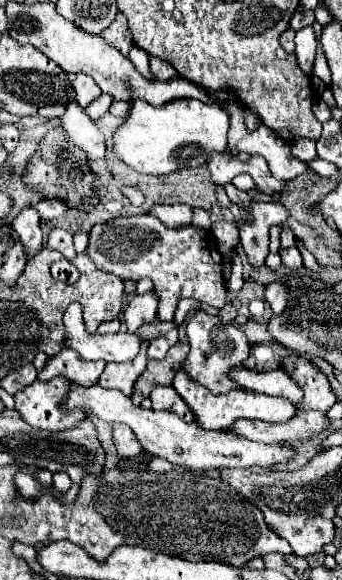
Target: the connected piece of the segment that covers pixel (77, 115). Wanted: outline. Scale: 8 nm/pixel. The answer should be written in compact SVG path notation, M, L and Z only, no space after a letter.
M70 103L64 113L66 115L62 115L60 121L70 141L76 141L88 153L90 159L106 157L106 139L102 131L96 127L96 123L84 113L84 109L78 103Z

